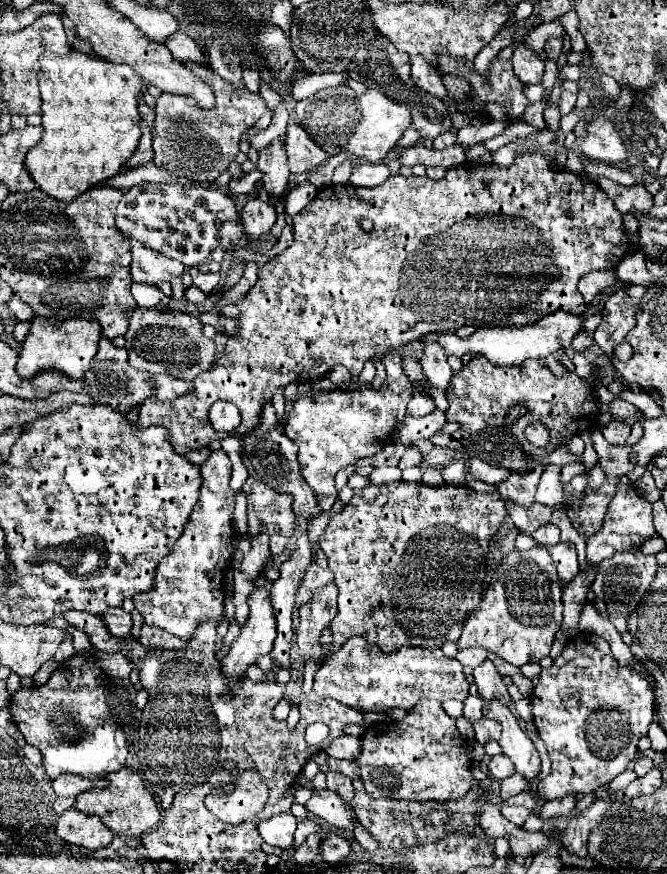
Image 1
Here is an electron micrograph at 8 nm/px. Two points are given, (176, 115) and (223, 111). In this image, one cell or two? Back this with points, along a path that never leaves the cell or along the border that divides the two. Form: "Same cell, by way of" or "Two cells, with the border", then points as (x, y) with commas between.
Same cell, by way of (197, 113)

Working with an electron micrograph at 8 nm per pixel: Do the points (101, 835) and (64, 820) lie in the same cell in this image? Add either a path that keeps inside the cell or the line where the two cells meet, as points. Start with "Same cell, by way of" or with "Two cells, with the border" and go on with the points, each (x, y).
Same cell, by way of (69, 817)

